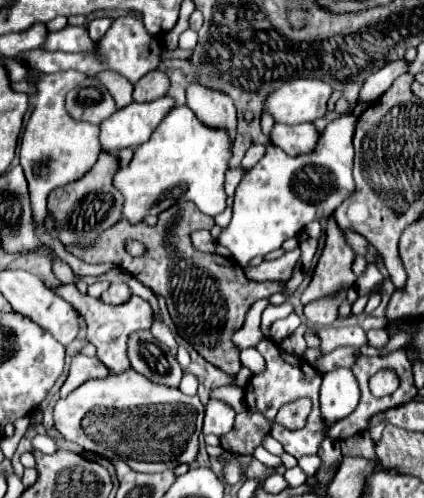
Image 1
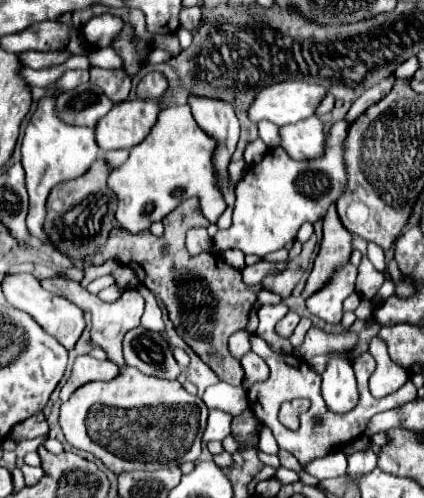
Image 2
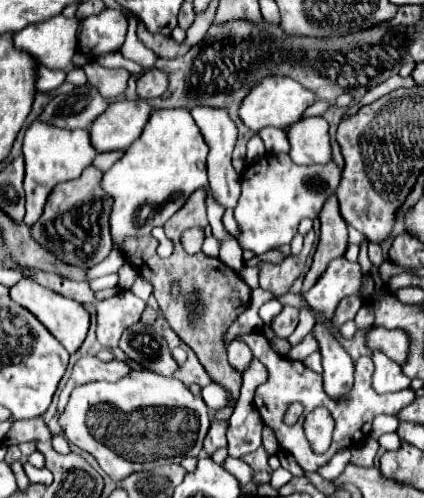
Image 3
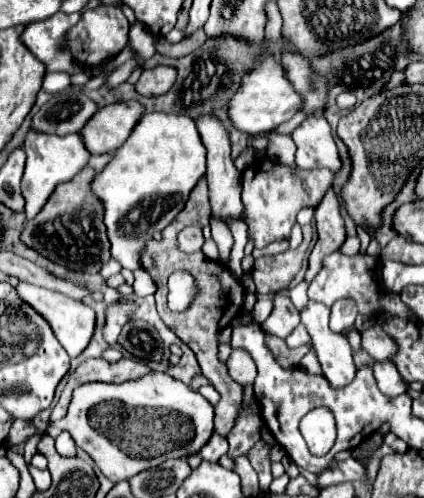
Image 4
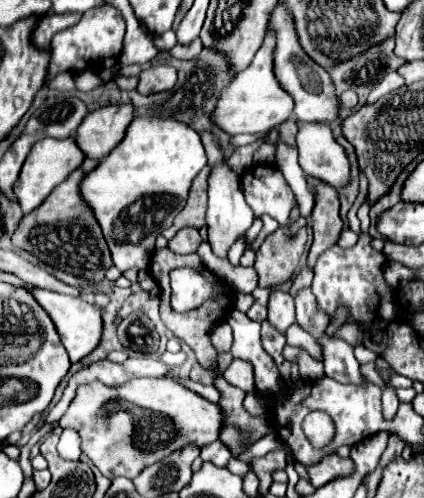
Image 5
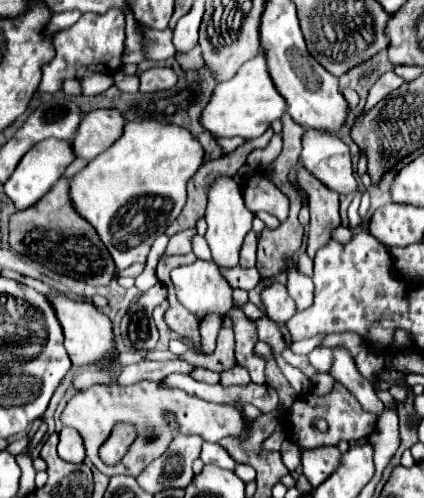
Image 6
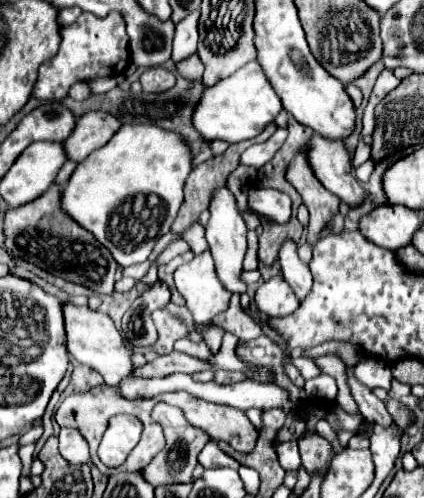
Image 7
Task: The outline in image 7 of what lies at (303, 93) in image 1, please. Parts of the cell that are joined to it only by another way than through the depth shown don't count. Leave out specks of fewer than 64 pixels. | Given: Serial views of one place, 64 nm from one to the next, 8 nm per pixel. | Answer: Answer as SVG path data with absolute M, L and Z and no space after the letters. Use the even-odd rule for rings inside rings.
M258 60L248 62L234 76L220 80L218 84L204 90L200 104L194 110L194 126L208 140L226 140L226 142L242 142L256 138L266 124L270 124L282 110L282 102L274 88L270 86L264 70Z

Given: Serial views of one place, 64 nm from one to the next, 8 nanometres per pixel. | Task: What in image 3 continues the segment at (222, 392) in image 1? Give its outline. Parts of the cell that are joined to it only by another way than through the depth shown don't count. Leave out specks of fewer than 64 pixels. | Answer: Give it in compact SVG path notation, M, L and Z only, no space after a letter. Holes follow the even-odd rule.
M212 382L202 390L202 398L206 400L206 406L212 411L225 407L231 400L230 394L222 386Z

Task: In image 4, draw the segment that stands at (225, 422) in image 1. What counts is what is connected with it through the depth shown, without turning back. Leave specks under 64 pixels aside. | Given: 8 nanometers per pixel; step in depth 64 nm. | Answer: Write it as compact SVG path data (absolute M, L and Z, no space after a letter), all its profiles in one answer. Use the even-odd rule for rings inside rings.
M218 432L212 434L212 440L208 440L208 444L204 444L204 448L200 450L200 456L204 460L210 460L210 462L218 462L218 458L222 454L228 452L228 440L224 436L220 436Z

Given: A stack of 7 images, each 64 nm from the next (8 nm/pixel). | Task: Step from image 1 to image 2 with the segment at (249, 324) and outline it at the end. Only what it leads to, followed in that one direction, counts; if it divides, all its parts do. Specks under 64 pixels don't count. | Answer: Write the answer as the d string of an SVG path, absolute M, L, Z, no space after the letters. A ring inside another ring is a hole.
M244 330L244 332L234 332L232 336L230 336L230 352L234 354L234 358L242 358L246 352L250 352L250 338L252 338L254 334L252 332L248 332L248 330Z

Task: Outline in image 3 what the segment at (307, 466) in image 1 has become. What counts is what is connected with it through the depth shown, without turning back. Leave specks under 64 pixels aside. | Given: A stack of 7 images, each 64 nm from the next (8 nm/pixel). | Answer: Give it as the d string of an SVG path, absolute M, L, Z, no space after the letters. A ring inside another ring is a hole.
M342 449L332 456L332 460L330 460L328 464L320 466L320 468L316 470L316 474L320 474L324 480L330 482L330 480L338 478L340 472L344 472L344 468L346 468L348 462L350 462L350 449Z

